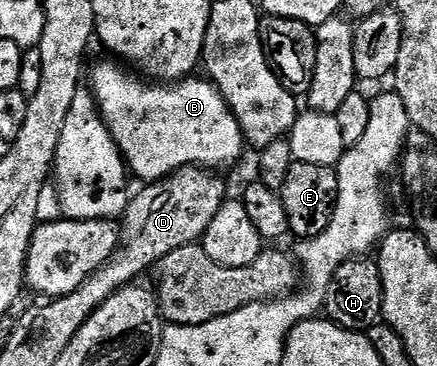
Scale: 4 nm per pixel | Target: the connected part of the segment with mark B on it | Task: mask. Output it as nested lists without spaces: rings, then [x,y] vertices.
[[[99,64],[92,72],[90,69],[89,91],[132,177],[154,182],[173,175],[179,168],[223,170],[219,168],[238,162],[245,151],[243,134],[211,80],[148,82],[138,75],[130,76],[126,67],[115,64]]]

